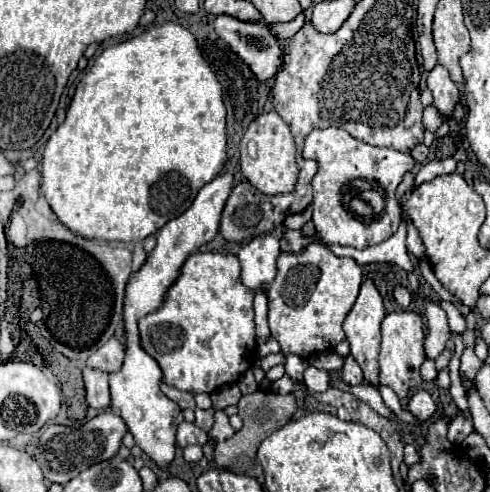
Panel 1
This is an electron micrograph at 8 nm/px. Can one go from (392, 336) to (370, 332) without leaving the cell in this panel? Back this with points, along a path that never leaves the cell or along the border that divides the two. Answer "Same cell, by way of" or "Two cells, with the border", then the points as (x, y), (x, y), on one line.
Two cells, with the border (380, 385), (379, 353), (382, 339), (381, 325), (386, 315)

